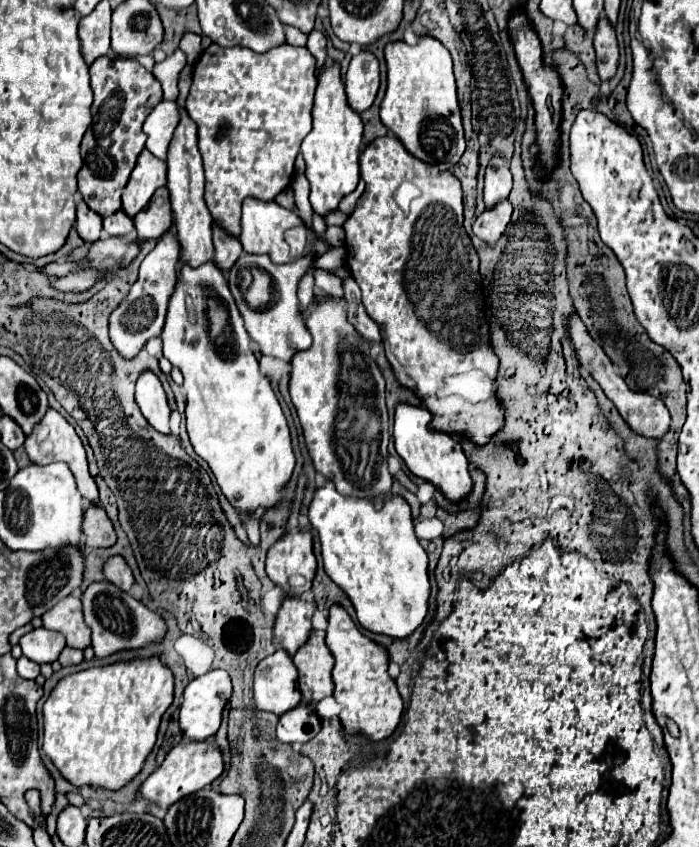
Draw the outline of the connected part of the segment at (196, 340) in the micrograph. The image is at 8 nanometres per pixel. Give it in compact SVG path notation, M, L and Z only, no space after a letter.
M214 261L202 267L180 267L160 337L164 341L164 357L184 375L190 441L194 451L210 465L222 493L240 513L254 513L258 507L268 509L276 505L280 501L280 489L294 471L290 431L268 377L258 369L258 361L250 349L250 337L228 289L226 275Z

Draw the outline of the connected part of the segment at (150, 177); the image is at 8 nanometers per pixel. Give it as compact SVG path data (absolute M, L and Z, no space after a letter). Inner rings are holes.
M142 151L122 195L122 209L126 215L134 217L138 211L142 211L142 207L148 205L154 191L166 185L166 171L166 161L154 157L150 151Z

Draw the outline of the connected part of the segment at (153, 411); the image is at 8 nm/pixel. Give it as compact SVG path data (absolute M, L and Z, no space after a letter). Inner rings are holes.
M142 371L142 375L138 377L136 403L142 411L142 415L146 415L146 419L150 421L150 425L156 431L170 433L170 429L168 429L168 415L170 415L168 399L166 399L166 393L164 393L160 379L154 373Z

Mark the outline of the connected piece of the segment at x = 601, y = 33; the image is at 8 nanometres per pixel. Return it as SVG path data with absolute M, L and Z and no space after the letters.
M606 17L598 21L598 27L594 31L594 49L596 49L596 65L598 73L604 81L608 81L616 73L618 65L618 43L614 35L614 27Z

